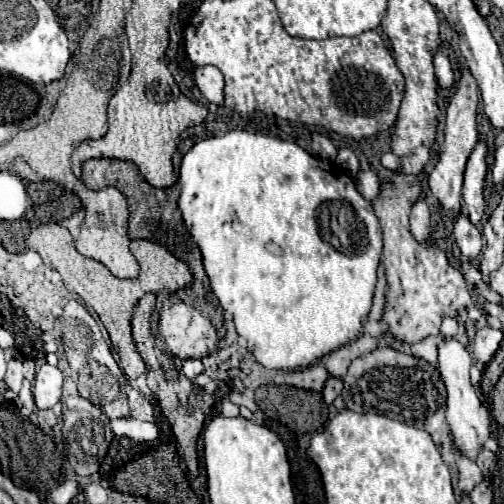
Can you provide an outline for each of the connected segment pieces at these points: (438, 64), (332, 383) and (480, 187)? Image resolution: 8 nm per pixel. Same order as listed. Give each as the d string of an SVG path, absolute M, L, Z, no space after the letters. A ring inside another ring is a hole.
M434 52L434 72L436 72L436 78L438 78L438 84L446 90L452 88L454 84L454 70L450 66L450 60L444 52Z
M330 376L324 384L324 390L322 390L322 396L324 396L324 402L326 404L332 404L336 396L340 396L342 392L342 380L336 378L336 376Z
M480 138L478 144L474 146L474 152L468 158L464 172L462 198L467 215L474 224L480 224L486 212L486 202L484 202L484 186L488 172L486 154L488 154L486 138Z

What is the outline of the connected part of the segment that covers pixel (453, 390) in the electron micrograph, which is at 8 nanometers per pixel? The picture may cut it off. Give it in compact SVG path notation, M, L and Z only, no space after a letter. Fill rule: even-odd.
M456 338L440 340L440 344L438 344L438 370L440 370L440 376L442 376L442 380L446 384L446 392L448 392L446 420L448 420L448 426L450 426L450 432L452 432L456 446L474 460L480 446L490 436L490 412L480 402L476 388L470 382L470 374L468 374L470 366L472 366L472 356Z

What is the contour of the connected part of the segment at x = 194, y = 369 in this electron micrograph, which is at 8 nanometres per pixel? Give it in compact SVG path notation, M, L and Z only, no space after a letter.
M184 360L182 363L182 372L186 374L190 380L194 380L200 372L204 372L204 366L202 366L200 360Z

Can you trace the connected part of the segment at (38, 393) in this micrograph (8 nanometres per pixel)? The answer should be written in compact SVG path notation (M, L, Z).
M45 363L36 370L35 380L32 386L32 394L36 400L36 406L40 410L52 408L60 402L62 396L62 372L56 366Z

